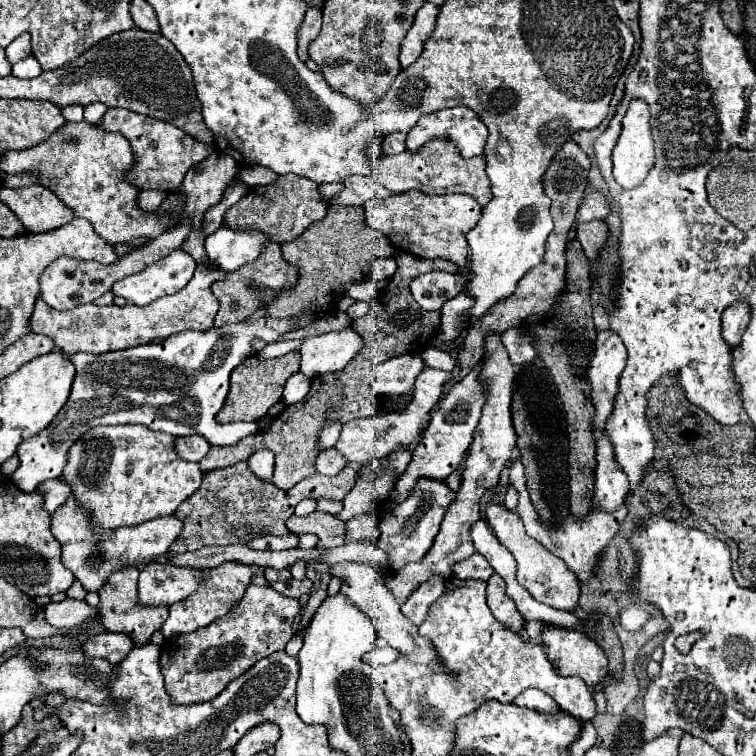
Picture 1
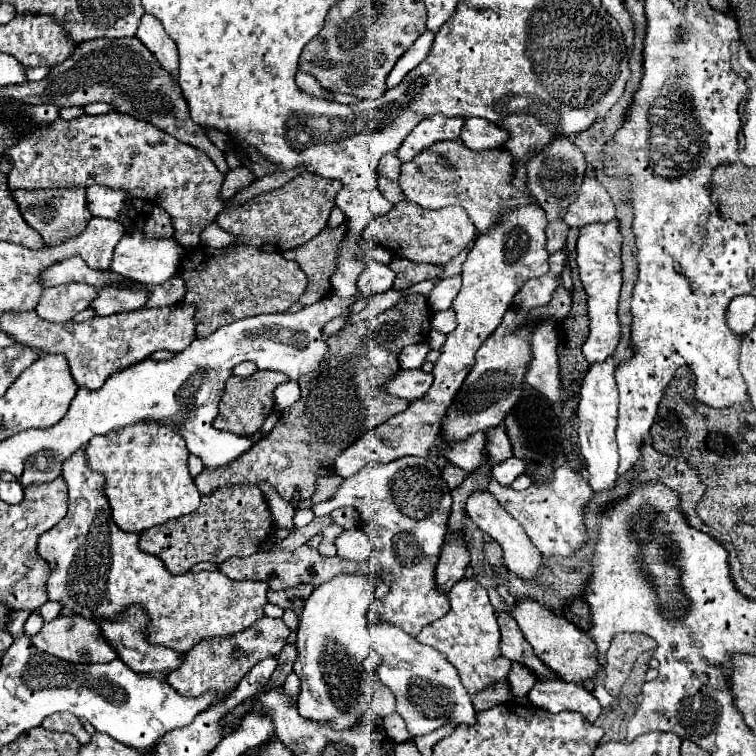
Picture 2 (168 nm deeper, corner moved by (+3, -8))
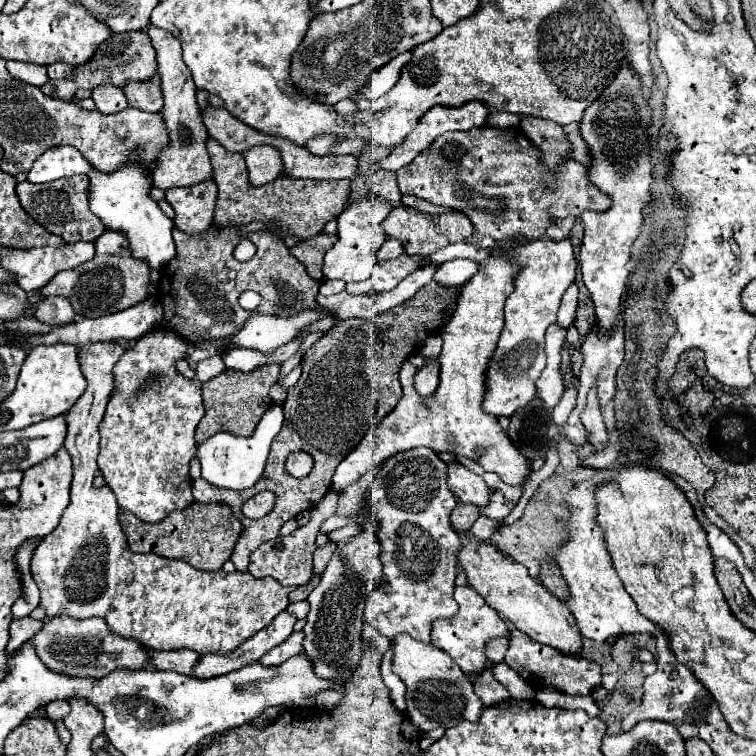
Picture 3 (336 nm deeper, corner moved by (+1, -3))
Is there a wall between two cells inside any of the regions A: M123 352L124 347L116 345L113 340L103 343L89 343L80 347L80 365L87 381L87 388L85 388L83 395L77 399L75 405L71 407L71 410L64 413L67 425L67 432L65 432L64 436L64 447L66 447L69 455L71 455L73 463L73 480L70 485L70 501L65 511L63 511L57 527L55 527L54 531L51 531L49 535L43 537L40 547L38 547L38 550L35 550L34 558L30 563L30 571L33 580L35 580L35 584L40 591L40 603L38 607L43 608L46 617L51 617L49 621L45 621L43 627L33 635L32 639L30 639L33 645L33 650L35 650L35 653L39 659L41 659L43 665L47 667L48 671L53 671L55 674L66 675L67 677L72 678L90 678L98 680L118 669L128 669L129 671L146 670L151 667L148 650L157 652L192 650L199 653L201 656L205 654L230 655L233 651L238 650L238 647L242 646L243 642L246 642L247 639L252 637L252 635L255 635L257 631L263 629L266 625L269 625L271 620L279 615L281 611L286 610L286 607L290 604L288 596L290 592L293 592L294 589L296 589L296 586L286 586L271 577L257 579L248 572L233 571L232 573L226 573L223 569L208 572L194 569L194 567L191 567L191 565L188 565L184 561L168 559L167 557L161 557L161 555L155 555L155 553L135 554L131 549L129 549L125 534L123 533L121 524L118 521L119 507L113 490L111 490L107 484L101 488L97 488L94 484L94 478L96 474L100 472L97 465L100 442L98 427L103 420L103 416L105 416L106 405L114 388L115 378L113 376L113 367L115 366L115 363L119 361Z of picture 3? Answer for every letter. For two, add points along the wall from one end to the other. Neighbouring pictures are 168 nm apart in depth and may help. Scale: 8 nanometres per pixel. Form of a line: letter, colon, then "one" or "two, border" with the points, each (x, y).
A: two, border (51, 618), (60, 615), (81, 619), (100, 616), (113, 633), (134, 639), (148, 649)

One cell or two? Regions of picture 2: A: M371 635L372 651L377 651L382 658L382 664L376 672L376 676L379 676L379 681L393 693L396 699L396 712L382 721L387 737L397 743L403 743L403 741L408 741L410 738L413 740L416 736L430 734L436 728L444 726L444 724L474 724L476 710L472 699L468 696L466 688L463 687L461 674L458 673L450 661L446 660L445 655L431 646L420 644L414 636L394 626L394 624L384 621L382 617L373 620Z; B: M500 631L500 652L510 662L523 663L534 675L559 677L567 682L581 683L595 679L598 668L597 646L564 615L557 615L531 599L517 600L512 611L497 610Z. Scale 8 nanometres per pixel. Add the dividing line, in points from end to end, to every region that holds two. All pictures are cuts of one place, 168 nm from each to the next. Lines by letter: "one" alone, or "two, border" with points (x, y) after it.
A: two, border (396, 710), (396, 713), (405, 724), (409, 738)
B: two, border (512, 611), (512, 616), (524, 639), (532, 647), (538, 659), (556, 676)

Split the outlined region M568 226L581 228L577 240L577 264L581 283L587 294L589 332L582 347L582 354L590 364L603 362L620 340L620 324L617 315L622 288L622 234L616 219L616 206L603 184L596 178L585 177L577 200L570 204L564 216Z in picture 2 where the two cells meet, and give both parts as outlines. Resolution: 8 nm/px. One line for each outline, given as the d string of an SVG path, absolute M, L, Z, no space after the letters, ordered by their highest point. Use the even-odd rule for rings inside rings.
M585 177L577 200L570 204L564 216L568 226L582 228L591 223L607 223L616 219L616 206L603 184Z
M618 220L607 223L591 223L579 231L577 240L577 264L581 283L587 294L589 332L582 347L582 354L590 364L603 362L620 340L620 324L617 315L618 301L622 288L622 234L619 233Z

